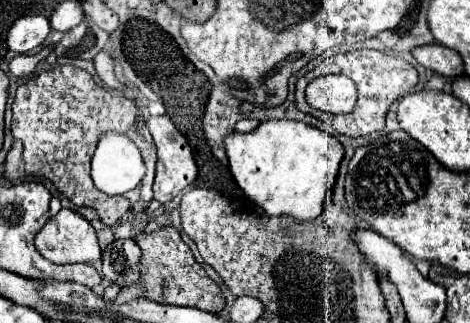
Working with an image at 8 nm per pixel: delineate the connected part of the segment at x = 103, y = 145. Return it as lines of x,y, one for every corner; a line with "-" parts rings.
106,131
100,135
100,141
92,157
92,181
100,191
104,191
106,195
122,195
134,189
142,181
144,173
146,173
146,167
142,161
142,153
126,133

